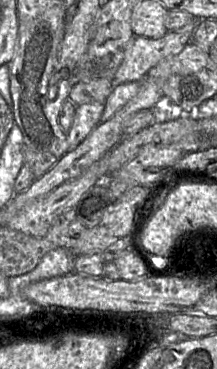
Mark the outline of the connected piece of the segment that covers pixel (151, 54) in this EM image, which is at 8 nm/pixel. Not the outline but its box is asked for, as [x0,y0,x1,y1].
[112,19,198,88]

